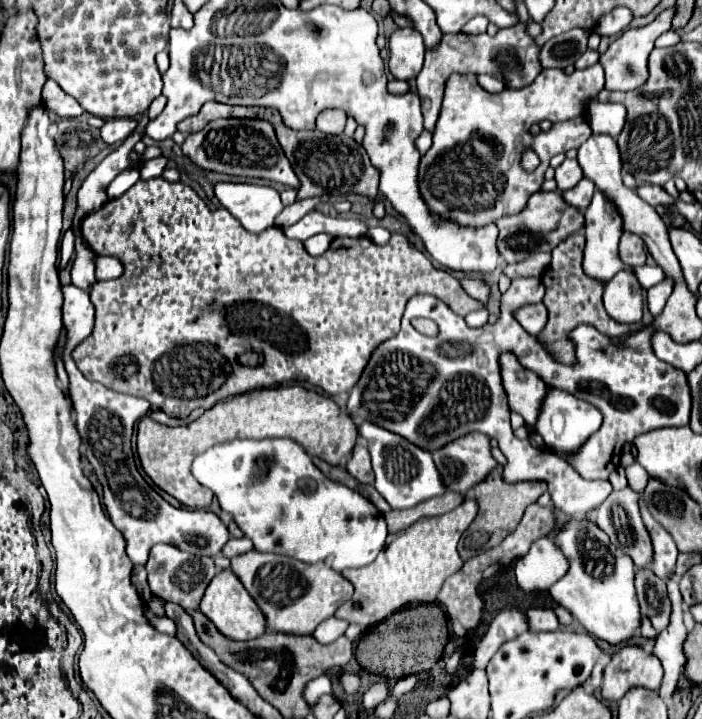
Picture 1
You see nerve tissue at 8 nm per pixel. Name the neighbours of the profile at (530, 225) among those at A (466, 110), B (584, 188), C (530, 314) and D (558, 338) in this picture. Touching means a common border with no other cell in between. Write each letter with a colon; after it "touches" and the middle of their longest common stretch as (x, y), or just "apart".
A: touches (520, 210)
B: touches (569, 203)
C: apart
D: touches (565, 239)

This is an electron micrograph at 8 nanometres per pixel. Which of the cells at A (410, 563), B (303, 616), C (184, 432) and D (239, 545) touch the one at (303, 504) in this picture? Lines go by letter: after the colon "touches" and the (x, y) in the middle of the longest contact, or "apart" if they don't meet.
A: touches (371, 561)
B: touches (298, 559)
C: touches (241, 438)
D: touches (250, 541)

